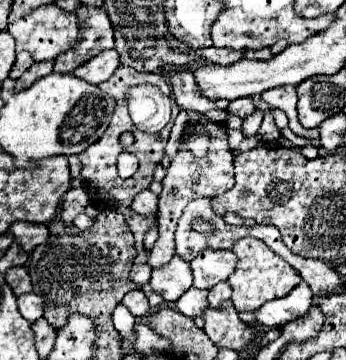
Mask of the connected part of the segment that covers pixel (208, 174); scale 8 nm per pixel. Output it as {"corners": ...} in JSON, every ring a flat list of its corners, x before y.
{"corners":[[190,110,188,112,188,126,194,126,198,134,206,134,210,140,210,150,206,156,198,158,194,156,186,146,186,142,182,142,182,148,174,154,174,158,170,160,168,168,166,168,166,176,162,180,162,192,160,192,160,204,158,204,158,214,156,214,156,222,158,222,158,240,150,250,148,256,148,264,152,268,160,268,166,266,172,256,174,256,174,232,176,232,176,222,182,214,182,210,186,208,186,204,190,200,196,198,212,198,216,192,224,194,226,190,230,190,234,186,234,166,232,166,232,150,228,146,228,134,226,134,226,124,218,124,212,122,210,118,206,118,204,114]]}

